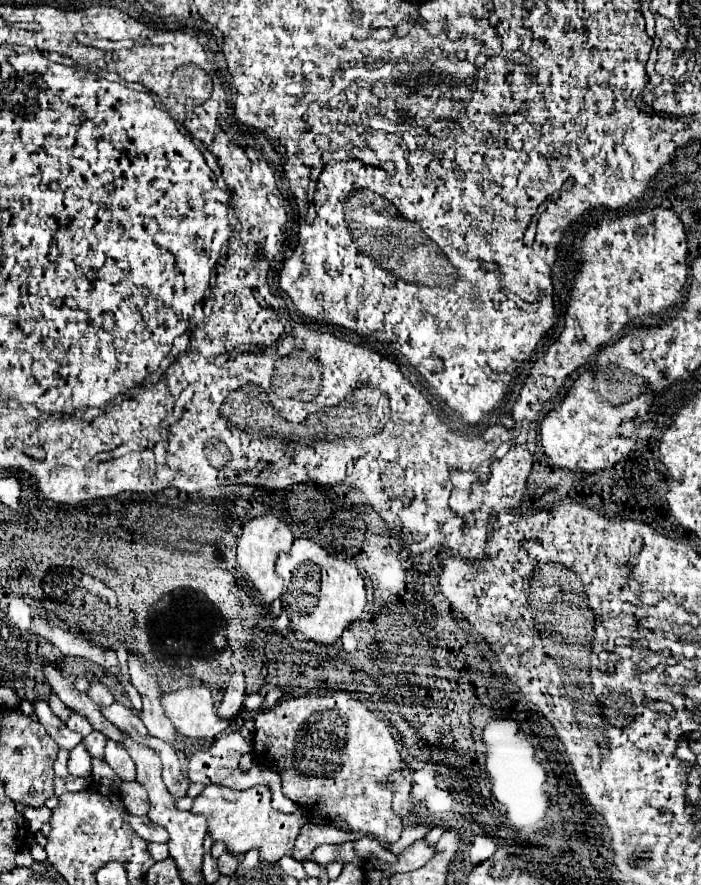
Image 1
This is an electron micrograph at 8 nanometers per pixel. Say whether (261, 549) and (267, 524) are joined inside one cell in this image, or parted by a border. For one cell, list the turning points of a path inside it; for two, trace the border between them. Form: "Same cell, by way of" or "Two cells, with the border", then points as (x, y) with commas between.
Same cell, by way of (266, 537)

